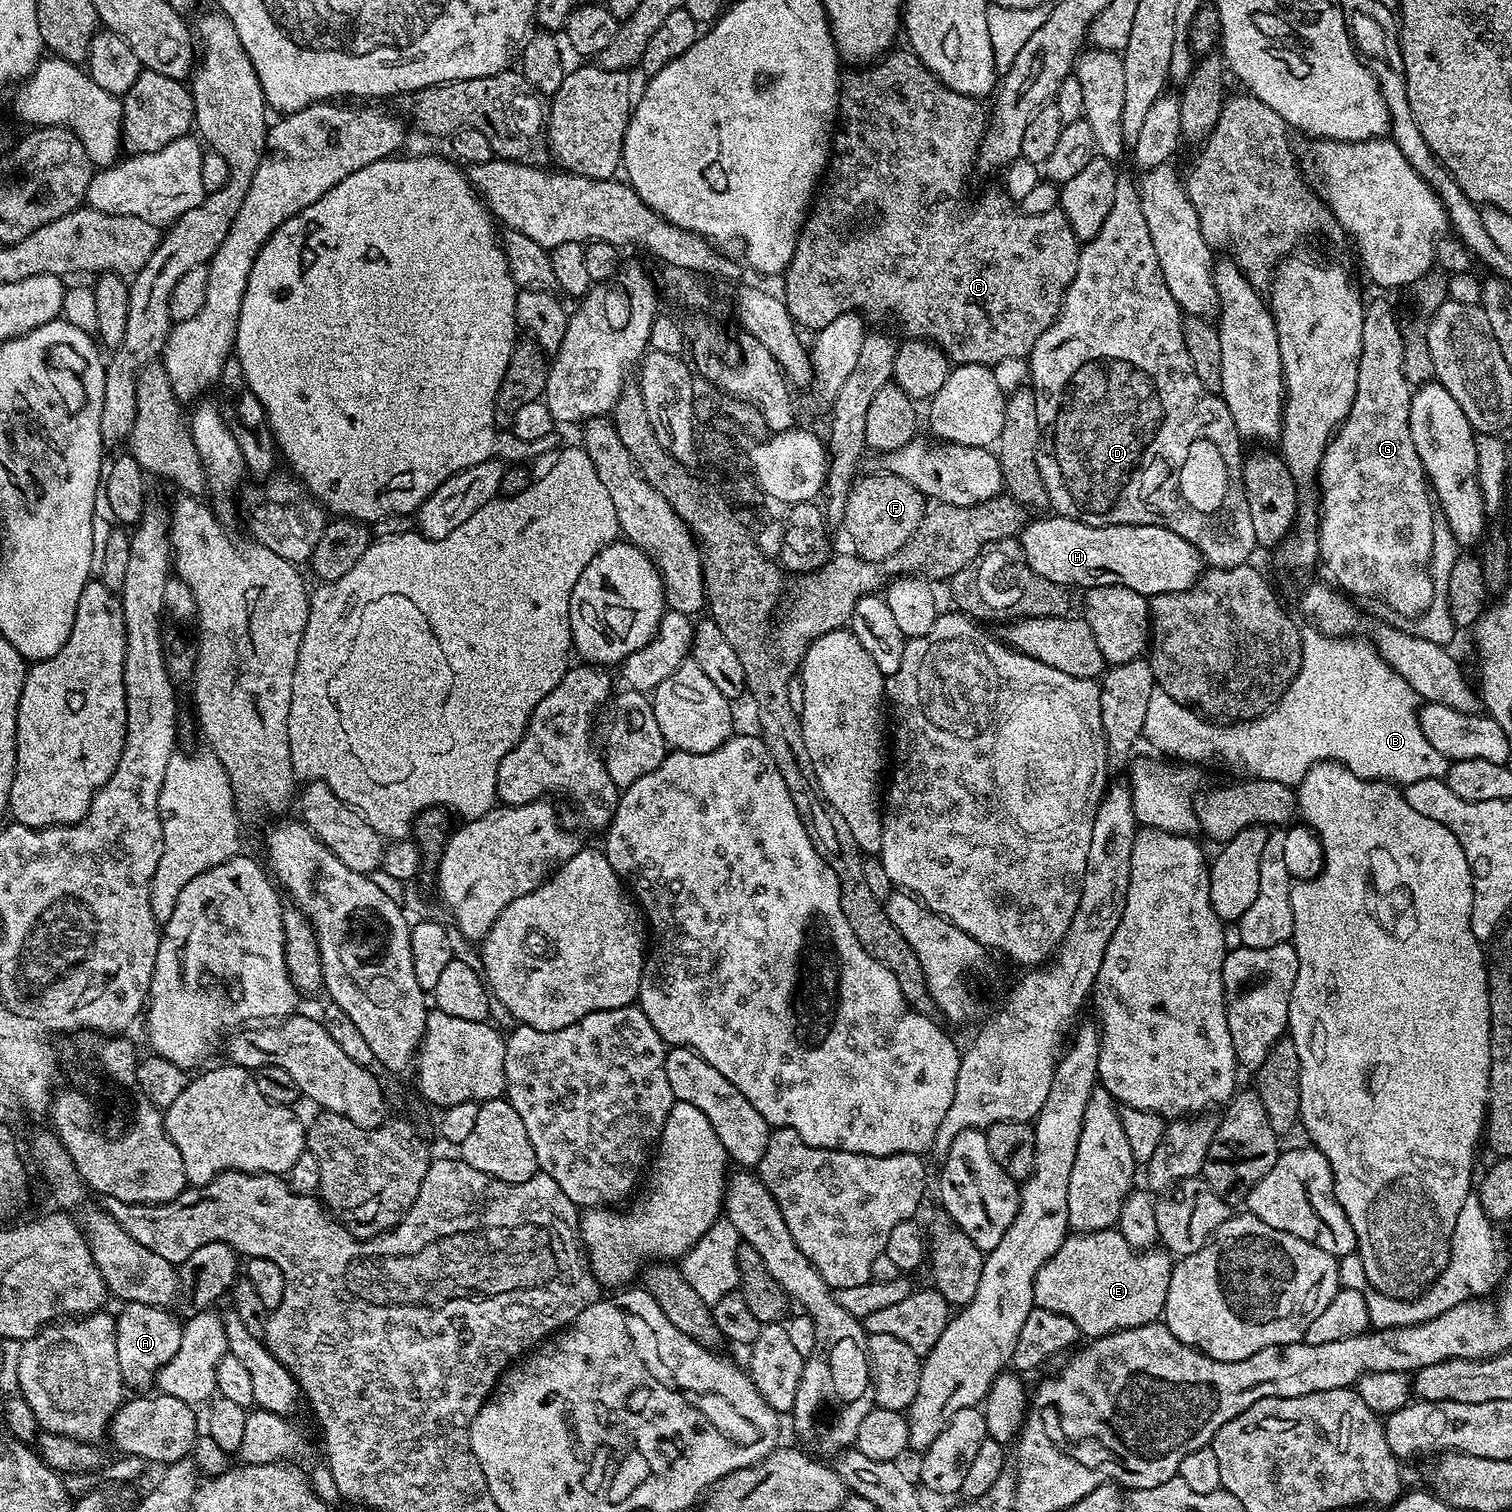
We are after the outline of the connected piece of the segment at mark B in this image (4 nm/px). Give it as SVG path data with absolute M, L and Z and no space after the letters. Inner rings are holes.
M1305 627L1300 637L1300 641L1302 642L1302 662L1300 663L1300 669L1294 678L1294 682L1290 682L1286 694L1282 694L1282 698L1278 704L1275 704L1270 711L1264 712L1261 716L1253 720L1245 720L1243 722L1213 722L1211 719L1201 715L1197 709L1189 708L1187 704L1180 704L1174 698L1170 698L1170 694L1159 690L1152 692L1150 694L1150 706L1146 710L1143 739L1145 741L1149 740L1158 751L1165 752L1168 755L1165 757L1171 758L1176 762L1187 762L1192 766L1221 764L1222 767L1229 768L1232 772L1241 772L1239 775L1244 778L1269 779L1270 782L1280 782L1291 786L1298 786L1306 774L1306 770L1310 770L1310 766L1314 766L1319 760L1334 760L1337 764L1343 764L1353 774L1362 777L1364 780L1387 780L1397 786L1407 786L1414 782L1422 782L1422 778L1434 778L1438 780L1447 777L1450 761L1442 754L1438 754L1438 750L1434 750L1434 746L1430 746L1430 742L1426 740L1426 734L1422 734L1416 692L1376 653L1375 647L1369 641L1367 644L1364 640L1356 639L1360 638L1328 636L1326 633L1320 631L1319 628Z

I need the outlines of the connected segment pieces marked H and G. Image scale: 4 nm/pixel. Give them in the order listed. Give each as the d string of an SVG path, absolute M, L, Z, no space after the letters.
M1051 515L1041 520L1029 519L1018 536L1030 570L1034 570L1034 574L1042 574L1042 578L1050 578L1050 582L1058 582L1072 590L1098 586L1129 587L1151 598L1163 592L1186 590L1200 577L1200 551L1190 546L1182 534L1174 534L1174 530L1166 530L1157 524L1084 524L1080 520L1071 520L1069 516Z
M1369 299L1364 310L1364 321L1362 322L1362 354L1360 355L1360 365L1358 366L1356 393L1348 411L1348 416L1340 423L1340 427L1336 429L1320 463L1319 475L1322 477L1322 480L1324 476L1324 485L1320 488L1320 500L1318 499L1318 511L1320 514L1318 527L1320 530L1320 560L1322 564L1328 567L1329 574L1333 576L1331 579L1345 593L1351 594L1353 597L1377 596L1378 599L1385 600L1394 611L1404 616L1409 616L1409 618L1415 618L1423 615L1423 612L1428 608L1435 595L1432 586L1432 573L1428 570L1428 561L1432 559L1432 535L1436 532L1438 524L1437 521L1432 521L1434 500L1430 495L1429 485L1426 483L1424 467L1418 458L1418 450L1414 450L1414 438L1410 438L1410 388L1406 383L1405 356L1401 325L1398 321L1396 322L1396 316L1392 313L1391 306L1384 300Z

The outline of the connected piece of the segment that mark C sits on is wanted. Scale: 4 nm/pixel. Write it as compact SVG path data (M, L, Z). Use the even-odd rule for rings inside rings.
M911 50L896 51L889 51L871 66L843 73L840 81L838 123L835 125L834 135L830 141L830 155L826 161L826 171L815 193L814 203L805 219L804 227L800 230L800 237L796 239L792 261L782 273L785 280L784 304L796 324L804 330L805 328L819 330L830 322L834 322L834 318L857 310L863 313L869 321L896 316L897 322L904 327L904 332L908 335L905 337L927 338L948 355L953 365L986 364L991 366L1002 362L1002 358L1027 357L1031 353L1034 342L1038 342L1040 335L1056 321L1056 317L1060 314L1060 306L1064 302L1066 290L1078 270L1081 241L1077 240L1072 224L1059 210L1047 212L1041 216L1023 214L1008 216L1008 207L1010 207L1008 194L999 187L982 193L977 198L976 205L966 209L956 220L956 203L964 196L964 183L967 182L968 175L972 172L972 164L974 168L977 163L980 143L984 137L984 131L988 129L989 113L980 105L983 103L977 97L958 94L947 88ZM864 200L869 200L880 211L876 225L866 229L865 232L856 232L853 236L839 236L836 232L842 231L863 210Z

